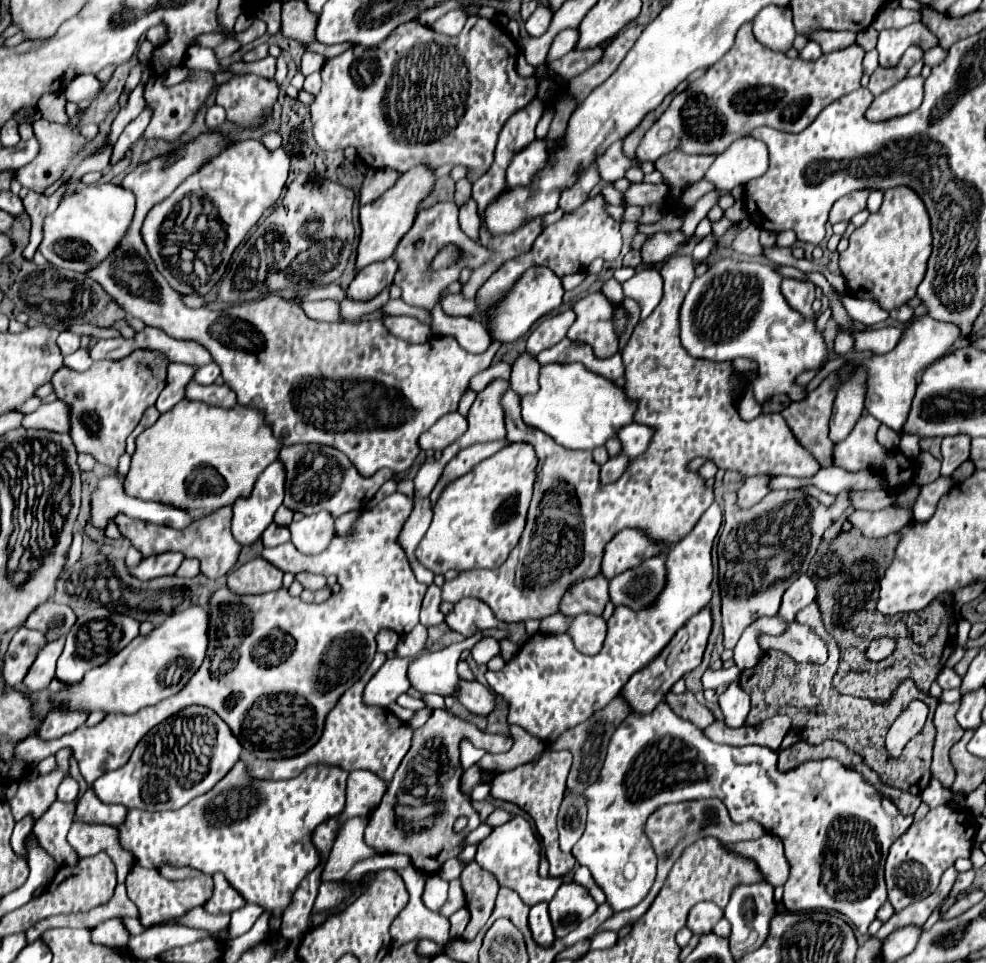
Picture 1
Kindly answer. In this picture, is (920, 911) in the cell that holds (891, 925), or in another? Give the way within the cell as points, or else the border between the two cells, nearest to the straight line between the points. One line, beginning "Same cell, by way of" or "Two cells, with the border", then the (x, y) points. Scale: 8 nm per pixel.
Same cell, by way of (905, 917)

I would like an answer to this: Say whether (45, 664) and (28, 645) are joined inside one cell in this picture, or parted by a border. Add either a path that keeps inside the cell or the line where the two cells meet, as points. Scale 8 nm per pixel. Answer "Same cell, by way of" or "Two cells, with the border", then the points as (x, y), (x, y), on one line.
Two cells, with the border (23, 686), (23, 680), (29, 668), (37, 659), (37, 656), (40, 656), (41, 650), (48, 642)

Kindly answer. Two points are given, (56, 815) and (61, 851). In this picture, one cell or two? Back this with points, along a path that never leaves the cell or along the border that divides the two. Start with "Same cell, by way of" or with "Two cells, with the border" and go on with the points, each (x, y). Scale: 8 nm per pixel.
Same cell, by way of (61, 831)

